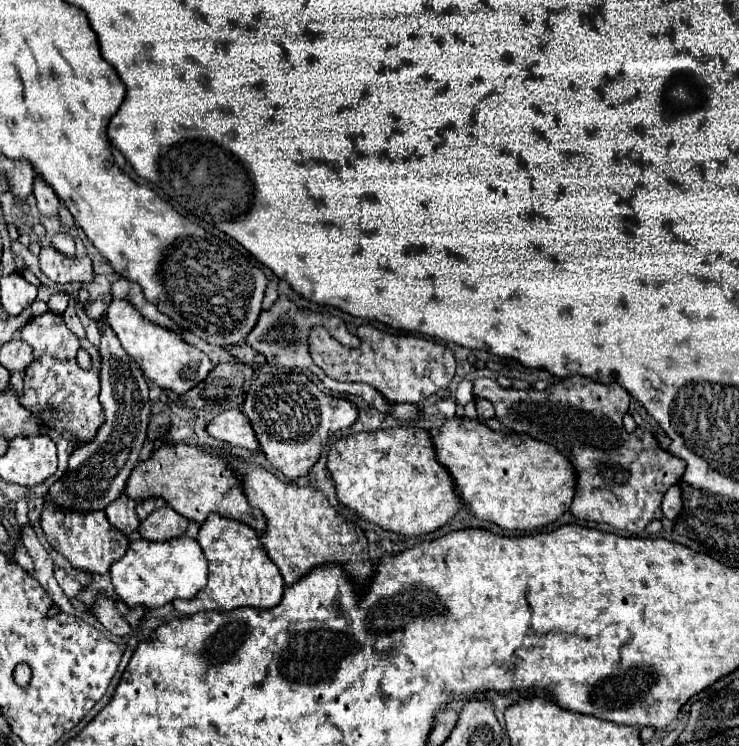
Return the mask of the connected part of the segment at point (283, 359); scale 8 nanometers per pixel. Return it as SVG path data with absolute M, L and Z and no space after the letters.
M280 296L274 306L266 312L260 312L260 318L254 326L254 330L248 334L248 344L266 356L266 362L268 364L274 364L274 366L288 366L288 368L308 368L312 374L316 374L324 384L326 388L330 388L334 394L342 394L346 392L344 386L336 380L330 380L318 366L314 366L310 354L308 354L308 342L306 342L306 336L308 336L308 328L314 326L314 324L322 324L332 338L336 338L338 342L342 344L354 344L356 348L360 346L360 340L358 336L350 336L350 332L346 330L346 324L342 322L342 318L336 318L336 316L328 316L328 314L320 314L320 312L306 312L306 310L300 310L294 302L290 302L288 298Z

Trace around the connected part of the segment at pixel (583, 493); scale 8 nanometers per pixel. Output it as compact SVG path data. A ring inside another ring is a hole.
M568 376L568 378L558 378L546 390L538 392L538 390L502 388L498 386L496 380L478 378L474 382L474 396L490 400L496 408L496 418L510 430L532 434L532 438L536 440L556 444L556 448L562 448L562 452L572 458L572 464L576 466L578 472L578 488L570 512L580 520L606 522L614 528L632 534L642 534L652 520L662 518L662 498L666 490L682 480L686 462L662 450L652 432L648 432L646 428L636 428L632 434L628 434L624 430L622 416L630 406L630 394L620 384L608 386L584 376Z

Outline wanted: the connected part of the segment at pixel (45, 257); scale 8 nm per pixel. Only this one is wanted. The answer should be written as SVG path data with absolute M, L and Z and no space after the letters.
M48 246L42 248L38 258L42 274L46 274L56 284L66 284L66 282L88 284L94 280L92 260L88 256L68 260L66 256L60 256L60 252L56 252L52 246Z

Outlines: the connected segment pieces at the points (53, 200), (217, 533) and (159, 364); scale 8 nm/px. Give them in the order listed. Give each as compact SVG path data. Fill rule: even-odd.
M38 176L34 180L34 196L38 200L38 210L44 216L58 216L58 212L60 212L60 200L52 192L52 188L46 188L44 186L44 182Z
M210 514L200 526L198 544L210 562L210 574L206 588L192 600L174 600L174 608L184 614L196 614L202 610L234 610L240 606L272 608L280 602L284 594L284 580L278 566L270 560L268 552L262 548L258 534L236 520L224 518L220 514Z
M112 300L106 314L98 320L100 332L106 326L114 330L114 334L122 342L122 348L140 366L144 376L160 388L168 388L174 390L176 394L184 394L196 384L200 384L212 370L210 358L202 350L186 344L174 332L168 332L166 328L160 328L158 324L144 320L144 316L140 316L140 312L136 312L136 308L132 308L132 304L128 304L126 300Z

